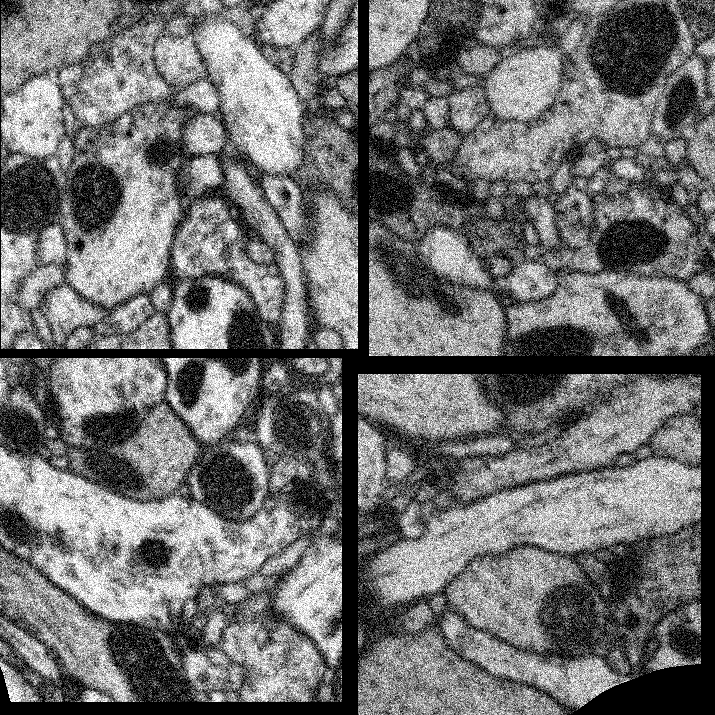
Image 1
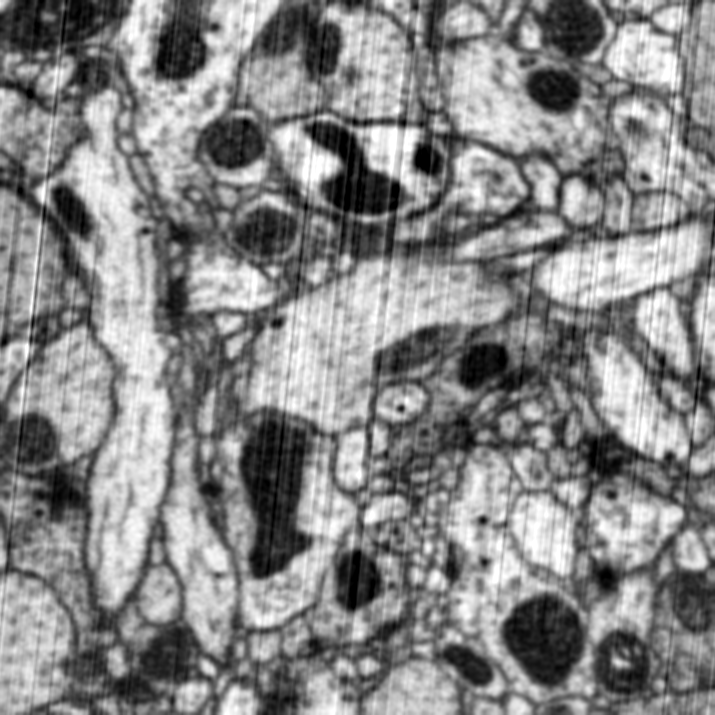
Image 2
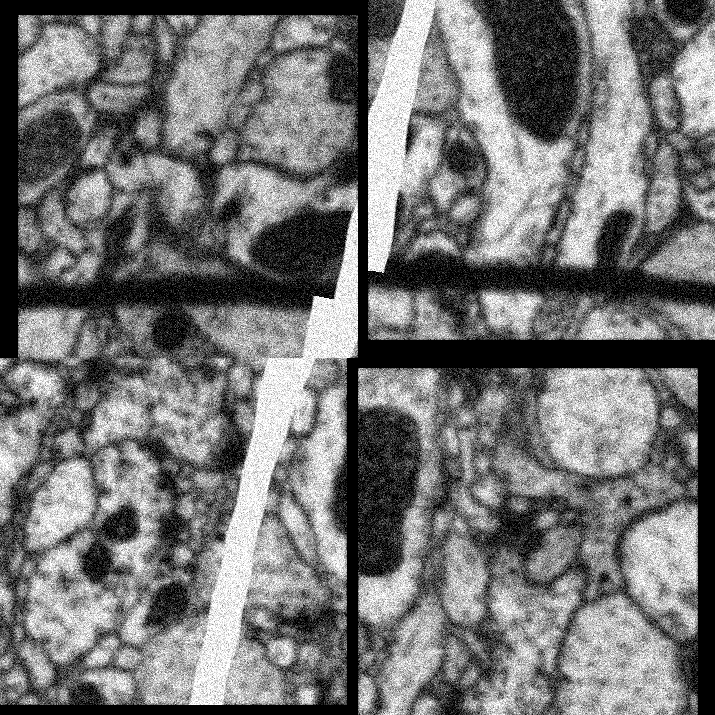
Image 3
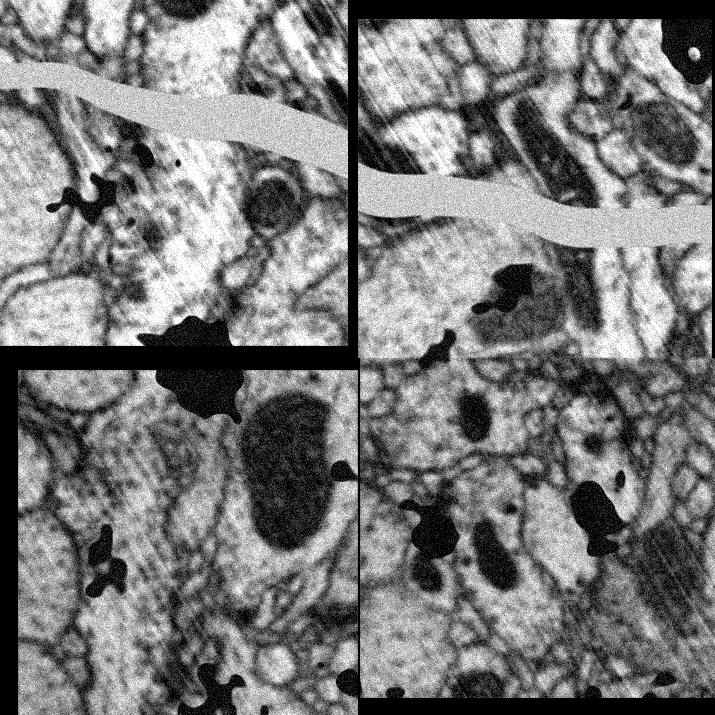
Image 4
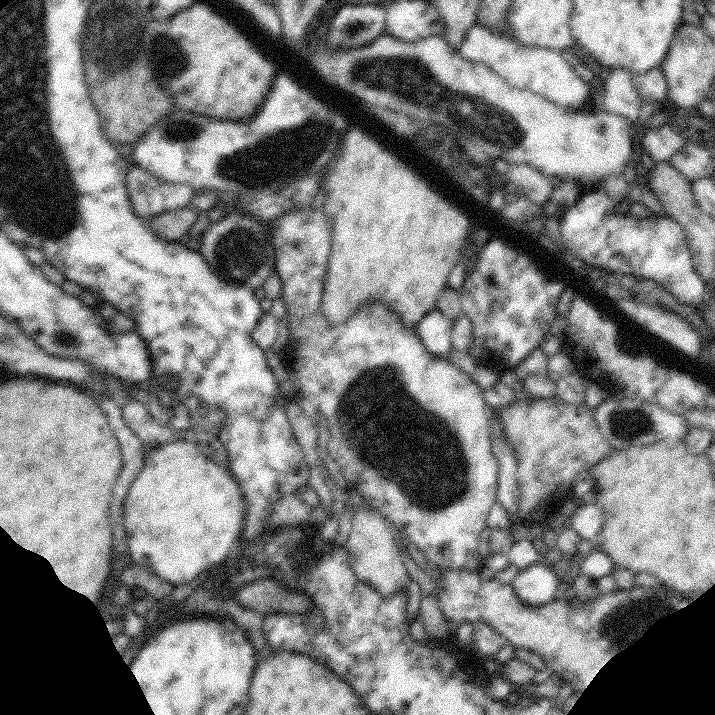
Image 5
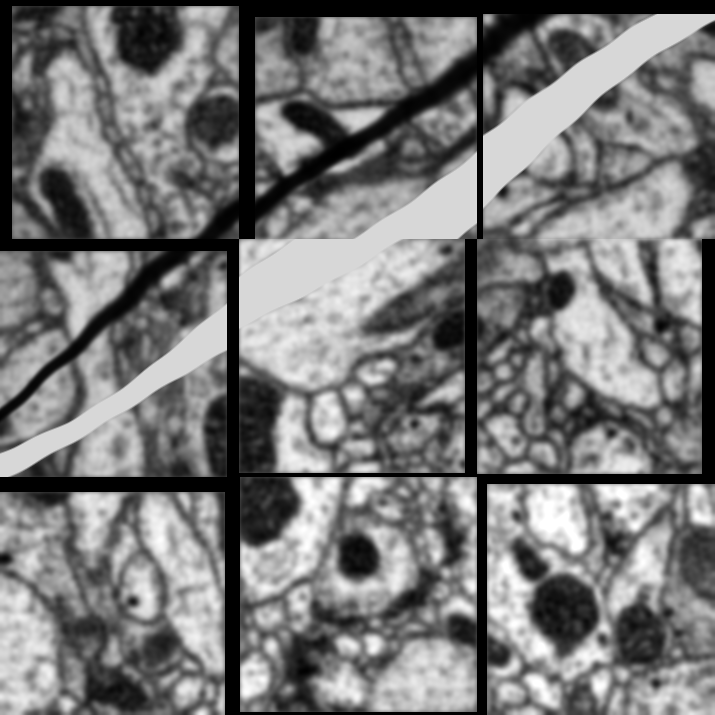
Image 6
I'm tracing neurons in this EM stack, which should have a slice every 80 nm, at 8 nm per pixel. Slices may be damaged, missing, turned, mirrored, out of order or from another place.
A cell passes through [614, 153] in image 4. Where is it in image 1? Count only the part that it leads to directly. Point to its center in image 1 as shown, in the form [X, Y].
[202, 134]

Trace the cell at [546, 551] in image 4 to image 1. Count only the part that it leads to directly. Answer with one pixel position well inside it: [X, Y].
[522, 86]

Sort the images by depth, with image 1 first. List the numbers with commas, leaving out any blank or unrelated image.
1, 2, 6, 3, 5, 4

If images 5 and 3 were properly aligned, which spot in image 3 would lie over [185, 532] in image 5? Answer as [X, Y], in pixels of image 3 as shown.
[602, 426]

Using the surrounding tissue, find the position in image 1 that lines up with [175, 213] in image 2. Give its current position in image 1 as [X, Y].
[309, 516]

